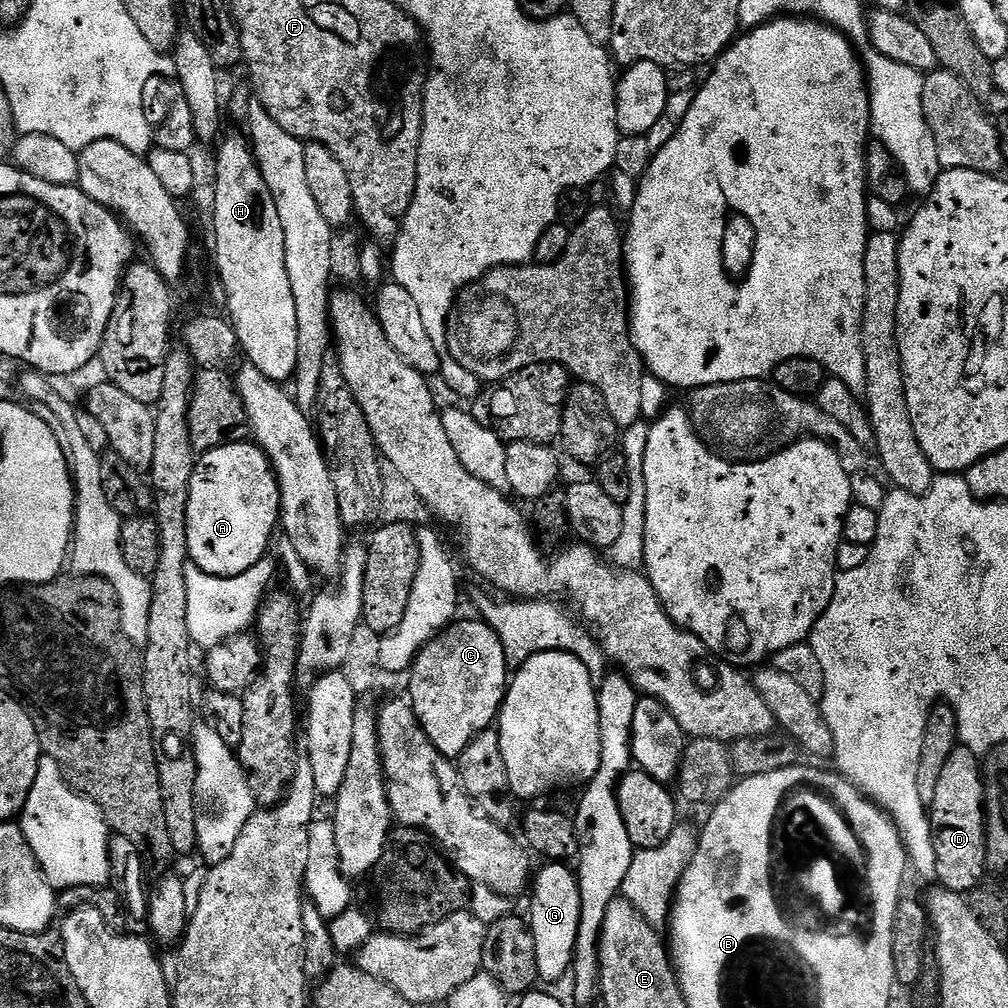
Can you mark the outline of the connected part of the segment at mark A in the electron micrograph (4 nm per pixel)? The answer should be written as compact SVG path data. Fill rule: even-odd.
M255 443L227 444L203 453L197 459L196 468L190 478L188 505L186 506L186 542L188 558L193 564L211 576L237 576L250 570L269 555L268 543L272 531L277 531L280 518L280 488L276 473L261 448Z

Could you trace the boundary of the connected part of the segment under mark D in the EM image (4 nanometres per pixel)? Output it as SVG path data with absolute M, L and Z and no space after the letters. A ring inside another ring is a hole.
M963 746L952 751L938 778L938 787L934 789L930 819L939 887L961 894L974 891L981 880L985 879L988 866L984 833L984 777L982 760L977 753Z

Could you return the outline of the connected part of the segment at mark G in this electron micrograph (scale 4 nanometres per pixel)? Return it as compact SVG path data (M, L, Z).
M550 862L534 876L530 893L529 928L534 938L539 981L556 982L567 977L576 949L578 918L580 917L580 895L575 873L562 862Z

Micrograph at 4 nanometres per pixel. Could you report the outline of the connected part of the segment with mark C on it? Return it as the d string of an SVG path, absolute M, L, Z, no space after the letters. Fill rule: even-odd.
M457 619L433 636L429 644L416 653L410 675L407 677L407 695L410 697L413 714L418 718L426 738L430 738L432 745L449 758L460 757L462 750L470 746L474 737L497 723L500 707L504 705L504 696L508 693L510 683L510 665L498 634L489 624L484 623L483 619L475 619Z

